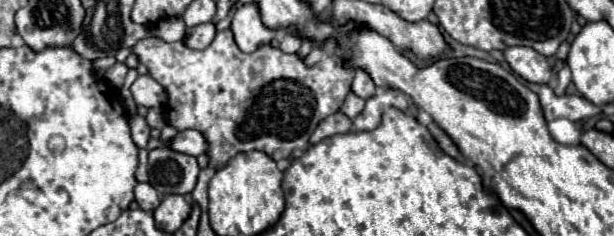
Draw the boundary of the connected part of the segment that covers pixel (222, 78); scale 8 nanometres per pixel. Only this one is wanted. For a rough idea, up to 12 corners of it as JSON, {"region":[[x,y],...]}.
{"region":[[230,29],[132,53],[168,93],[168,125],[196,129],[210,167],[236,153],[306,151],[356,71],[306,65]]}

